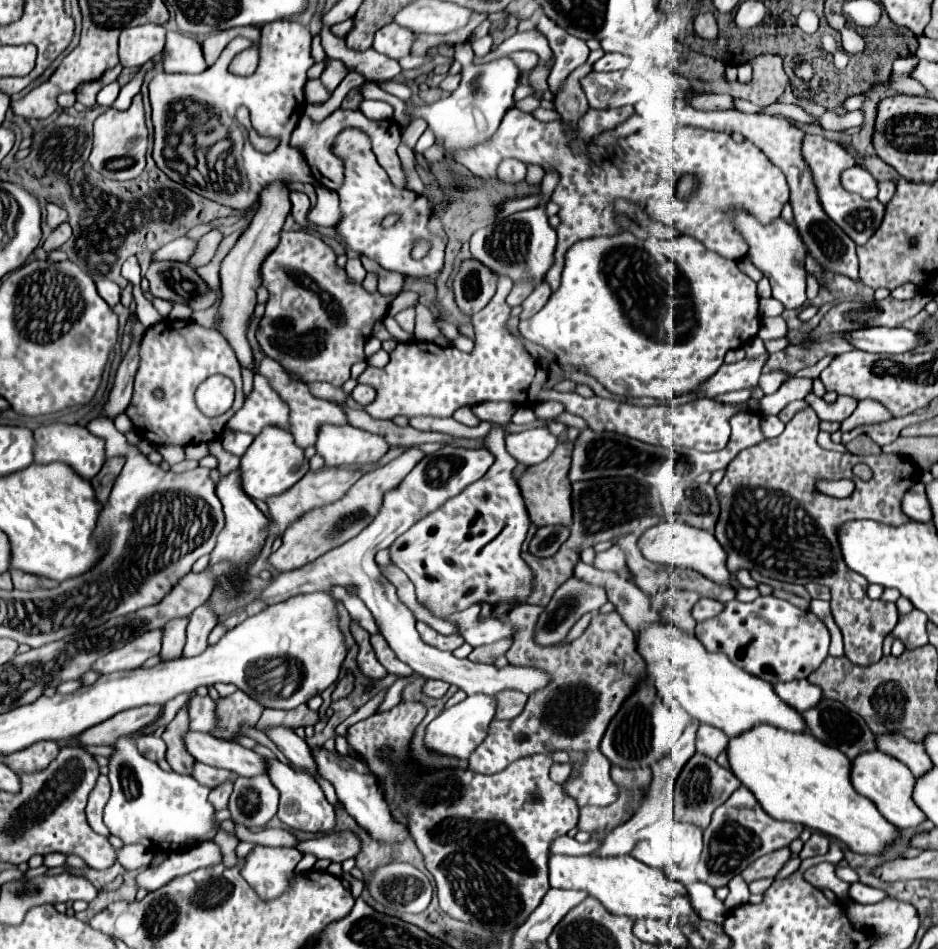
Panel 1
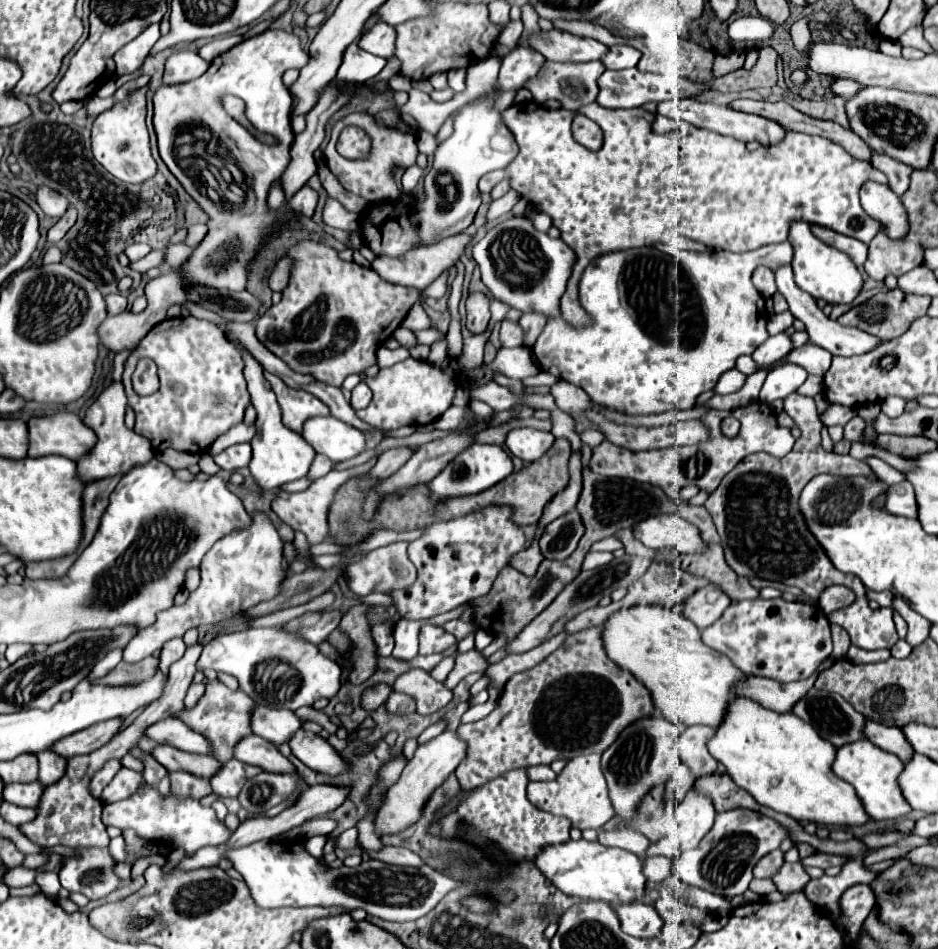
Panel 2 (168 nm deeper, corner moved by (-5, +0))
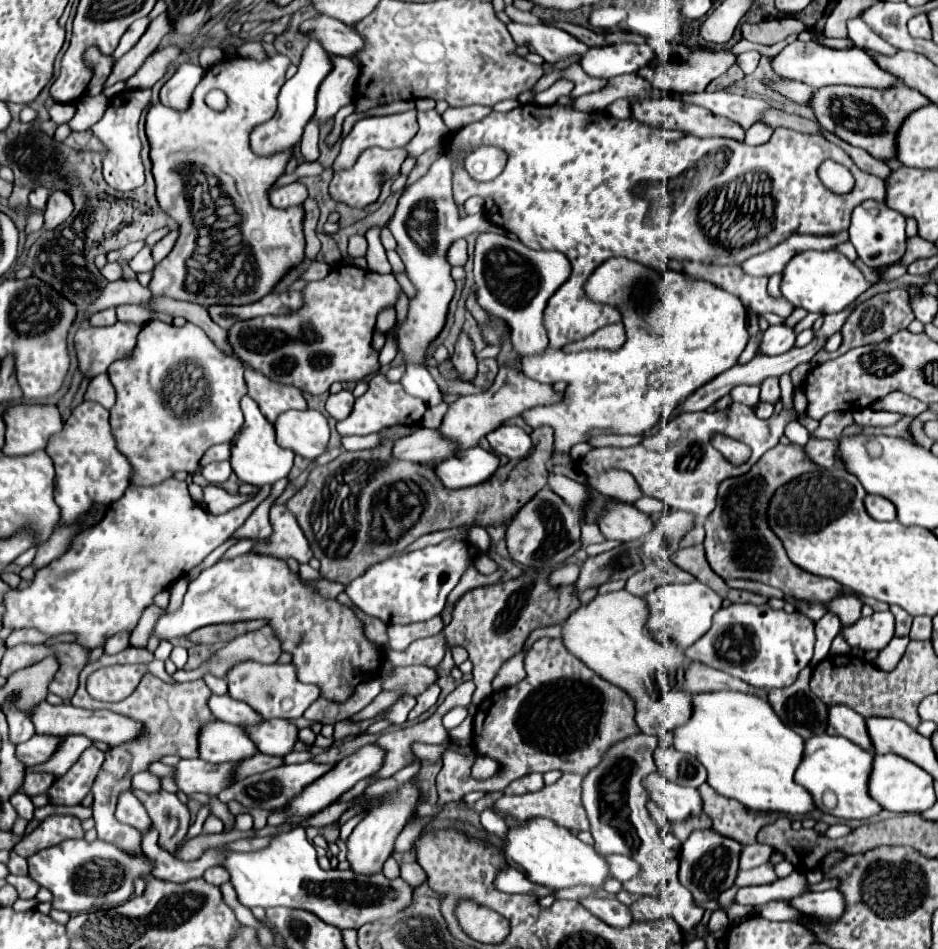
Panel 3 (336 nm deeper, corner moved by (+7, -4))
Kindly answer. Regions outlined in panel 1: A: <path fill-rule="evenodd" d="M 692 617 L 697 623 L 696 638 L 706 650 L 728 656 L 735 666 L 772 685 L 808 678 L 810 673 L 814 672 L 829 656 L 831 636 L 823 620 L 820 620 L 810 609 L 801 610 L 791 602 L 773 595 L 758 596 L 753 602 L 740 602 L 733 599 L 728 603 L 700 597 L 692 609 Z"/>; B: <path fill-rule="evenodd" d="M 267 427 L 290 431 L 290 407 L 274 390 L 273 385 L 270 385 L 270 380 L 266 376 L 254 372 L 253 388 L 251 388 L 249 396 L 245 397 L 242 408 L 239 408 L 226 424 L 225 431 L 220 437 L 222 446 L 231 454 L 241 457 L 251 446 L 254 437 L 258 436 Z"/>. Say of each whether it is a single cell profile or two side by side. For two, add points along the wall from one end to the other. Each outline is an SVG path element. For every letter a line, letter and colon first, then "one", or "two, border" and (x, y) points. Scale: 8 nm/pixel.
A: two, border (725, 603), (724, 607), (716, 615), (697, 623)
B: two, border (225, 429), (246, 431), (255, 436)

